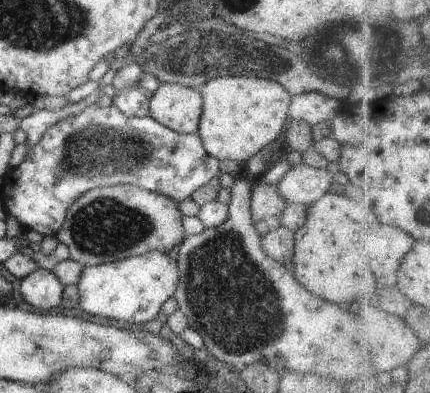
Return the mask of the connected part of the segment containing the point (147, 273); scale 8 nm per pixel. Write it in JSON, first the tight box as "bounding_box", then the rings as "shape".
{"bounding_box":[77,250,178,323],"shape":[[[158,250],[97,266],[84,266],[77,283],[80,296],[78,308],[98,317],[146,323],[160,313],[162,304],[173,296],[178,282],[177,261]]]}

